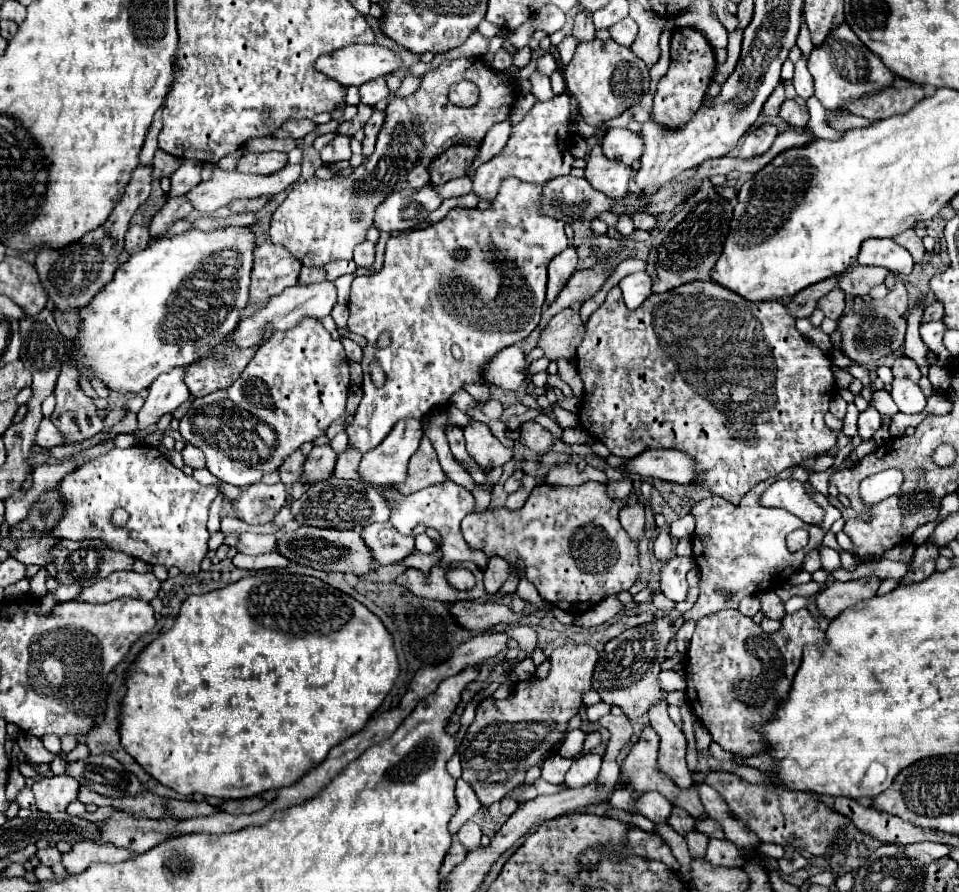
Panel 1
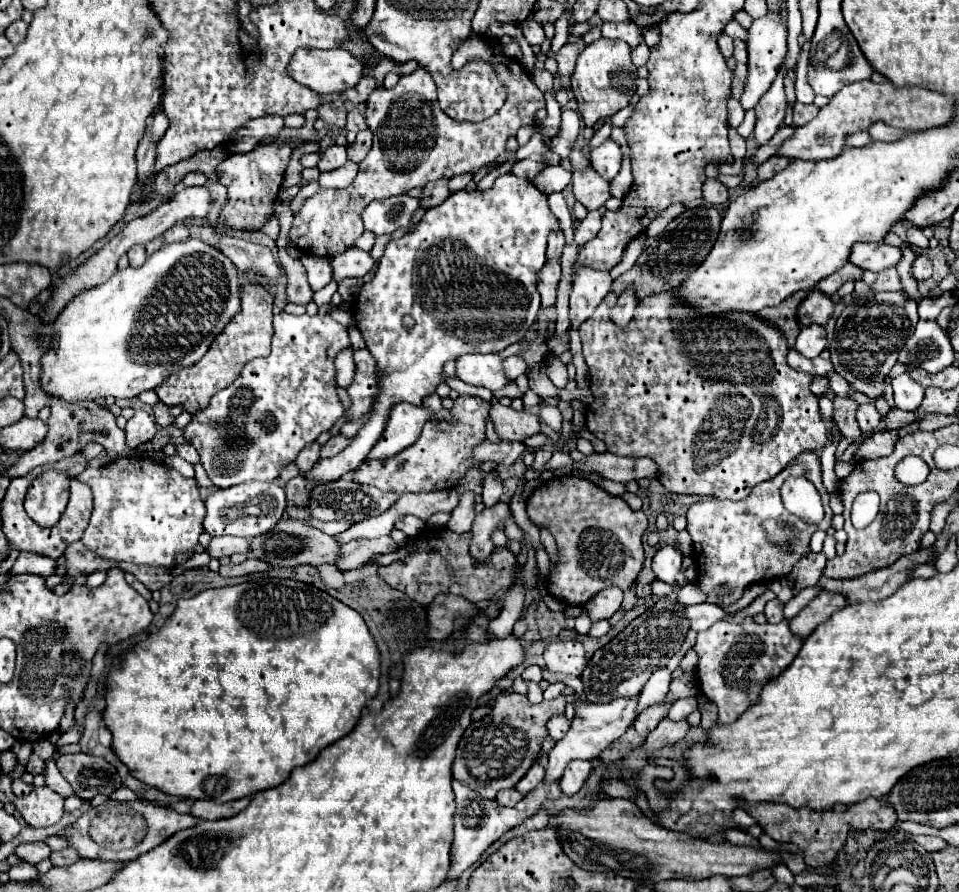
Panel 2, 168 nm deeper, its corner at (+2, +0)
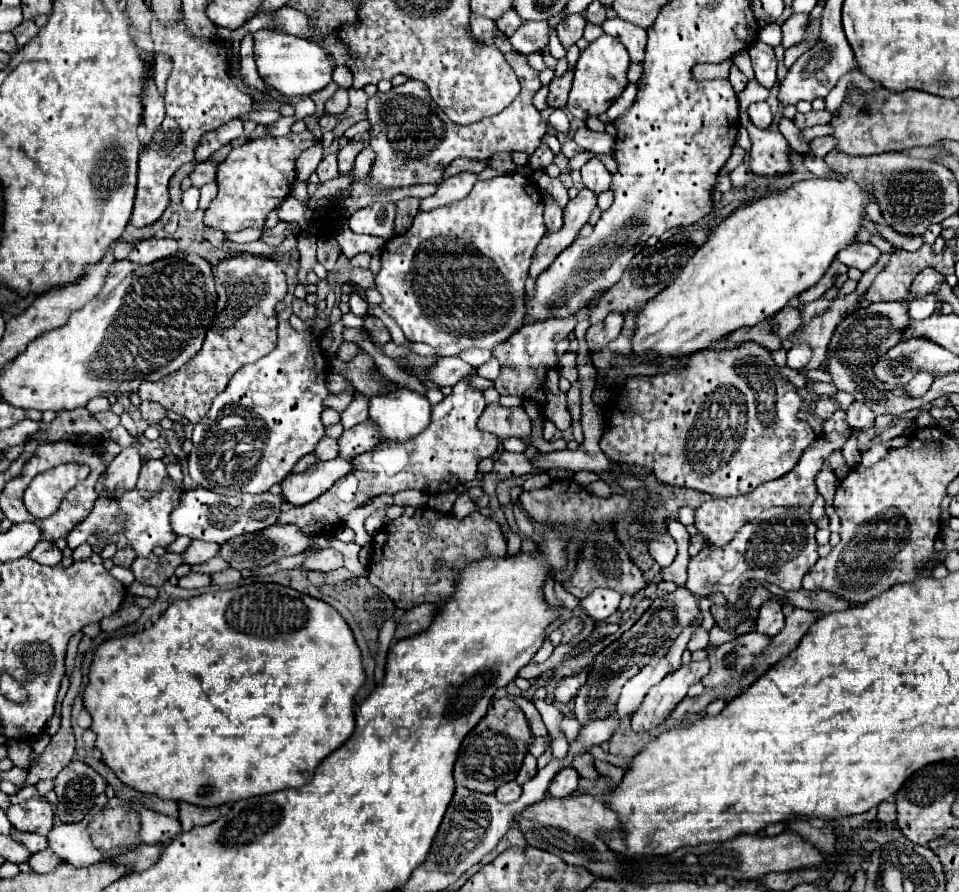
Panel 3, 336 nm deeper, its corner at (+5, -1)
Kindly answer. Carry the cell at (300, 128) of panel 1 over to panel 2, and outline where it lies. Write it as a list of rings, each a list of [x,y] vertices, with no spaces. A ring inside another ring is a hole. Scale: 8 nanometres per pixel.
[[[269,115],[269,117],[261,117],[257,121],[249,121],[249,125],[245,125],[245,129],[241,129],[241,133],[237,133],[237,137],[249,135],[255,139],[265,139],[265,137],[277,137],[279,131],[283,129],[283,117],[279,115]]]

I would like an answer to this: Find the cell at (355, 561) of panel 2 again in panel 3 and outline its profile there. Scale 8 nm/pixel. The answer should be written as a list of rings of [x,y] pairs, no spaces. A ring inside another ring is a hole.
[[[326,548],[326,550],[318,550],[306,556],[302,568],[304,570],[318,570],[318,572],[330,572],[342,566],[342,554],[334,548]]]

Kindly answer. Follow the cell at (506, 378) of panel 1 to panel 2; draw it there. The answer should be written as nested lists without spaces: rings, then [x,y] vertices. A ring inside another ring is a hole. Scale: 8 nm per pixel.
[[[499,353],[461,355],[457,359],[457,377],[469,385],[485,387],[493,393],[511,383],[511,379],[507,379],[503,357]]]

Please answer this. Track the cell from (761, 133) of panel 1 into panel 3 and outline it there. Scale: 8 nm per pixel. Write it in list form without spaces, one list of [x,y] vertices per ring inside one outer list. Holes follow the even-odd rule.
[[[766,102],[750,104],[748,116],[750,116],[752,124],[758,126],[758,128],[770,128],[770,124],[772,124],[772,112],[770,112],[770,106]]]

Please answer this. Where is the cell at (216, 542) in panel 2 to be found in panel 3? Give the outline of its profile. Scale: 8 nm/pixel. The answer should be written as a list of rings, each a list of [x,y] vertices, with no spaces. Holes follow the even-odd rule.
[[[192,540],[190,546],[182,552],[182,562],[184,564],[202,564],[218,554],[218,544],[214,542],[204,542],[204,540]]]

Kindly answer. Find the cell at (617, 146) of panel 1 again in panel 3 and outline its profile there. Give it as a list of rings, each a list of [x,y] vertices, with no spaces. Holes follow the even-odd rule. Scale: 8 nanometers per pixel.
[[[592,158],[582,166],[582,182],[588,190],[592,190],[594,194],[602,194],[606,190],[610,190],[610,182],[612,182],[612,174],[606,170],[606,166],[598,160]]]

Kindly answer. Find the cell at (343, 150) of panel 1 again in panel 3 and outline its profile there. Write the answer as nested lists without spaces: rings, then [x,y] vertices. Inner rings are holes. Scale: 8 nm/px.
[[[336,154],[326,156],[326,158],[318,164],[316,174],[320,176],[320,182],[326,182],[326,180],[332,180],[332,178],[340,176],[340,172],[338,172],[338,162],[336,162]]]

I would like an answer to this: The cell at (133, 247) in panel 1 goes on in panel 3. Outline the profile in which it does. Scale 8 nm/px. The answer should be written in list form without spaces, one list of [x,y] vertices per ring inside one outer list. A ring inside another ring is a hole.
[[[118,260],[118,262],[114,262],[114,264],[110,266],[108,278],[106,278],[102,290],[98,292],[98,296],[106,296],[110,290],[114,290],[134,268],[136,268],[136,266],[134,266],[132,262],[128,262],[128,260]]]

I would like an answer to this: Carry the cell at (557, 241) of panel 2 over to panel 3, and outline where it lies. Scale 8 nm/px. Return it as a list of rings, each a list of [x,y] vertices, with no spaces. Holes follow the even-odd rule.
[[[544,198],[544,220],[548,232],[554,232],[562,226],[562,208],[554,198]]]

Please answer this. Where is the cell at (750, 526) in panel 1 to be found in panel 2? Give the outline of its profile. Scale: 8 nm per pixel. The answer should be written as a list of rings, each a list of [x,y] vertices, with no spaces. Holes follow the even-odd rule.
[[[803,453],[801,457],[797,457],[797,461],[791,461],[789,467],[785,467],[777,477],[763,481],[759,485],[753,487],[753,491],[749,493],[747,499],[743,501],[729,501],[729,499],[703,499],[699,503],[693,503],[687,511],[687,531],[693,539],[693,561],[697,567],[697,585],[699,589],[707,595],[709,601],[721,601],[723,605],[733,605],[741,599],[743,591],[751,585],[751,583],[759,583],[759,581],[771,581],[771,579],[779,579],[785,577],[793,565],[805,557],[811,549],[809,549],[809,539],[817,529],[827,531],[831,527],[831,519],[833,519],[833,511],[829,507],[829,493],[825,491],[823,483],[821,483],[821,461],[815,453]],[[789,475],[807,475],[809,481],[813,481],[813,485],[817,485],[825,511],[825,519],[823,519],[823,527],[815,527],[809,523],[803,523],[799,519],[795,519],[781,503],[779,499],[779,487],[783,485],[783,481]],[[765,519],[775,519],[781,527],[791,527],[791,541],[787,543],[773,543],[767,537],[767,531],[761,527]],[[719,585],[727,585],[731,589],[731,595],[725,599],[719,599],[715,595],[715,589]]]

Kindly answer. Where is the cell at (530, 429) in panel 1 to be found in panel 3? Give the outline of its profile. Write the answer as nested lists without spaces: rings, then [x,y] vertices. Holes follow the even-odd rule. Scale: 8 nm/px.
[[[488,404],[482,416],[478,418],[478,428],[492,432],[498,438],[528,438],[530,436],[530,418],[518,408],[506,408],[502,404]]]

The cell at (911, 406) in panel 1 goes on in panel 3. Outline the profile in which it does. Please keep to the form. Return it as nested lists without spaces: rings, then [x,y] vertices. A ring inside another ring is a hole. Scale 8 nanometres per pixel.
[[[928,372],[916,374],[916,376],[906,384],[906,394],[908,394],[908,396],[914,396],[914,398],[924,396],[924,394],[928,392],[928,388],[932,386],[932,382],[934,382],[934,376],[932,376],[932,374],[928,374]]]

